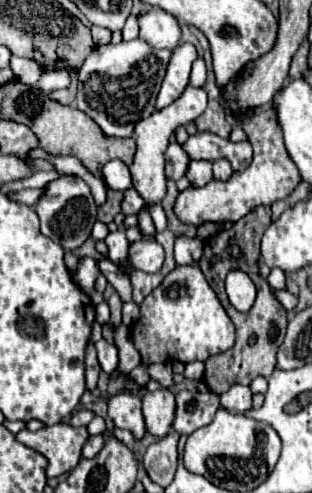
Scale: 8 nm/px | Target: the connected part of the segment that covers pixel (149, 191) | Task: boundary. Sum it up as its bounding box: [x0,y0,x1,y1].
[130,85,206,237]

